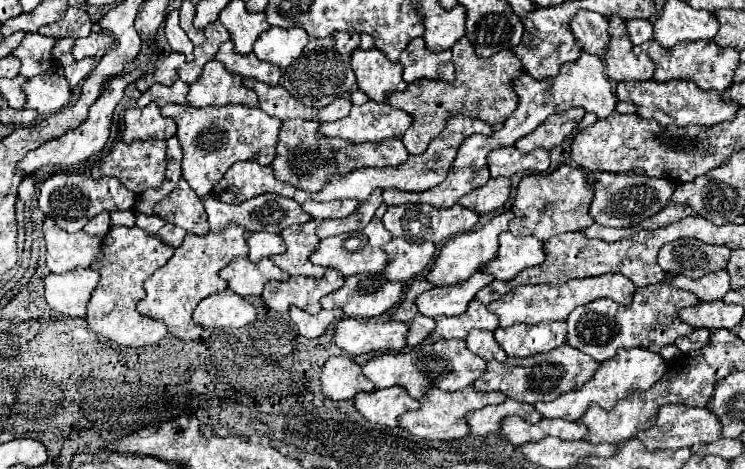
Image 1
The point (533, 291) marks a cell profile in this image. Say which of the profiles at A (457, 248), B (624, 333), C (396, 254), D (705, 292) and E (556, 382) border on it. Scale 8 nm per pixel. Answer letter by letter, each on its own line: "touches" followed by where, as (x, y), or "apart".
A: apart
B: touches (602, 298)
C: apart
D: apart
E: apart

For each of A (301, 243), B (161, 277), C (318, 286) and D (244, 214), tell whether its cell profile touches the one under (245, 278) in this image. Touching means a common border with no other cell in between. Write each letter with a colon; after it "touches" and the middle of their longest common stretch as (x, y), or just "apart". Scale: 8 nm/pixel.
A: touches (279, 267)
B: touches (225, 266)
C: touches (272, 280)
D: apart

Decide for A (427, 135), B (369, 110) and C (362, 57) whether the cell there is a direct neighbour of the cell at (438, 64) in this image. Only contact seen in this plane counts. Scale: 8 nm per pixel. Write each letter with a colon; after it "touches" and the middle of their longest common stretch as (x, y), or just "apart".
A: touches (440, 80)
B: apart
C: touches (402, 72)

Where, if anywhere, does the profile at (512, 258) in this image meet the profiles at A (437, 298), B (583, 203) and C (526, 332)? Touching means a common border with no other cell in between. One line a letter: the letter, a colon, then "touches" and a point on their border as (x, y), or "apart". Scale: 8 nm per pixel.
A: touches (489, 272)
B: touches (526, 236)
C: apart

